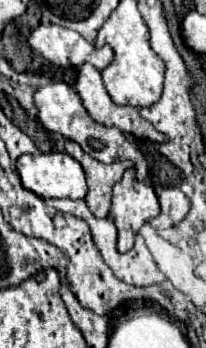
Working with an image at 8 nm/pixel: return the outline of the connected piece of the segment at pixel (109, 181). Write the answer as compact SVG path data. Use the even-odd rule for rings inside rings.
M68 140L66 142L66 152L76 158L84 172L86 172L86 180L88 180L88 194L86 194L86 204L90 208L90 212L96 218L108 218L108 210L110 210L110 198L112 198L112 186L122 178L122 174L128 168L134 168L134 164L130 160L120 160L120 162L112 162L112 164L102 164L98 160L94 160L92 156L88 156L76 142Z

